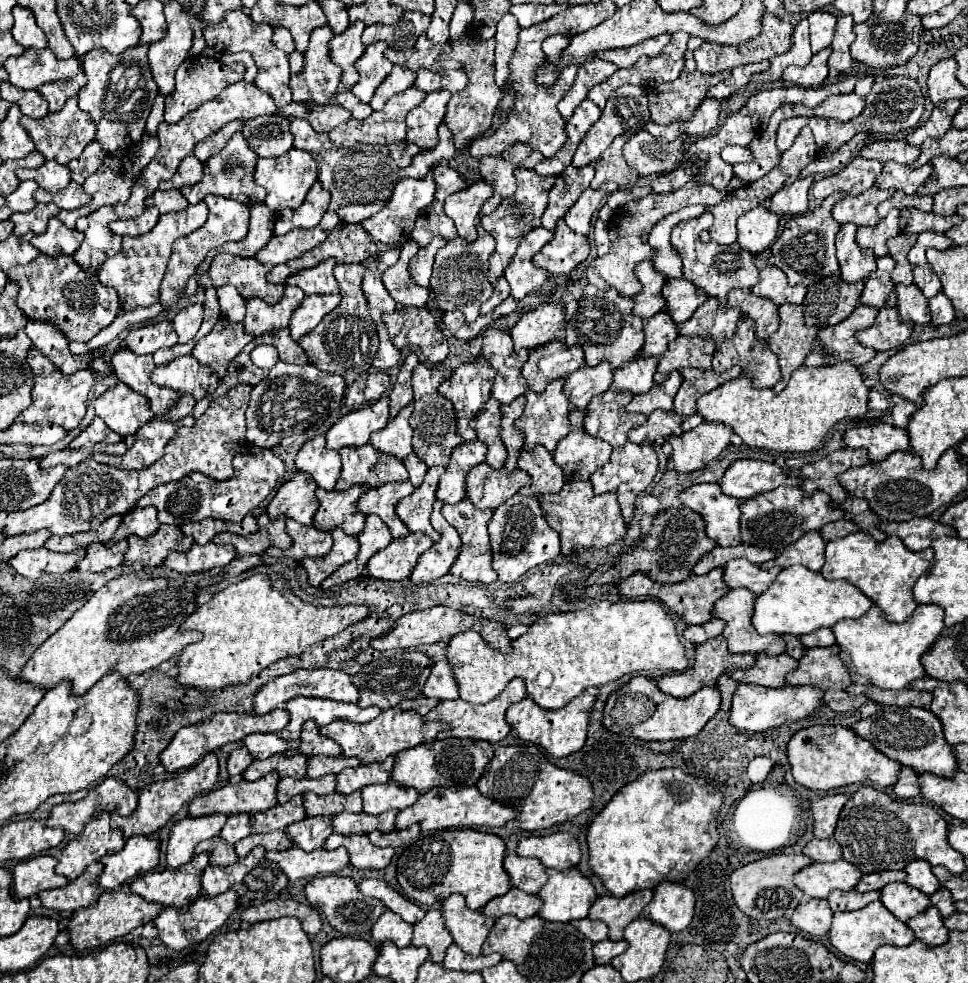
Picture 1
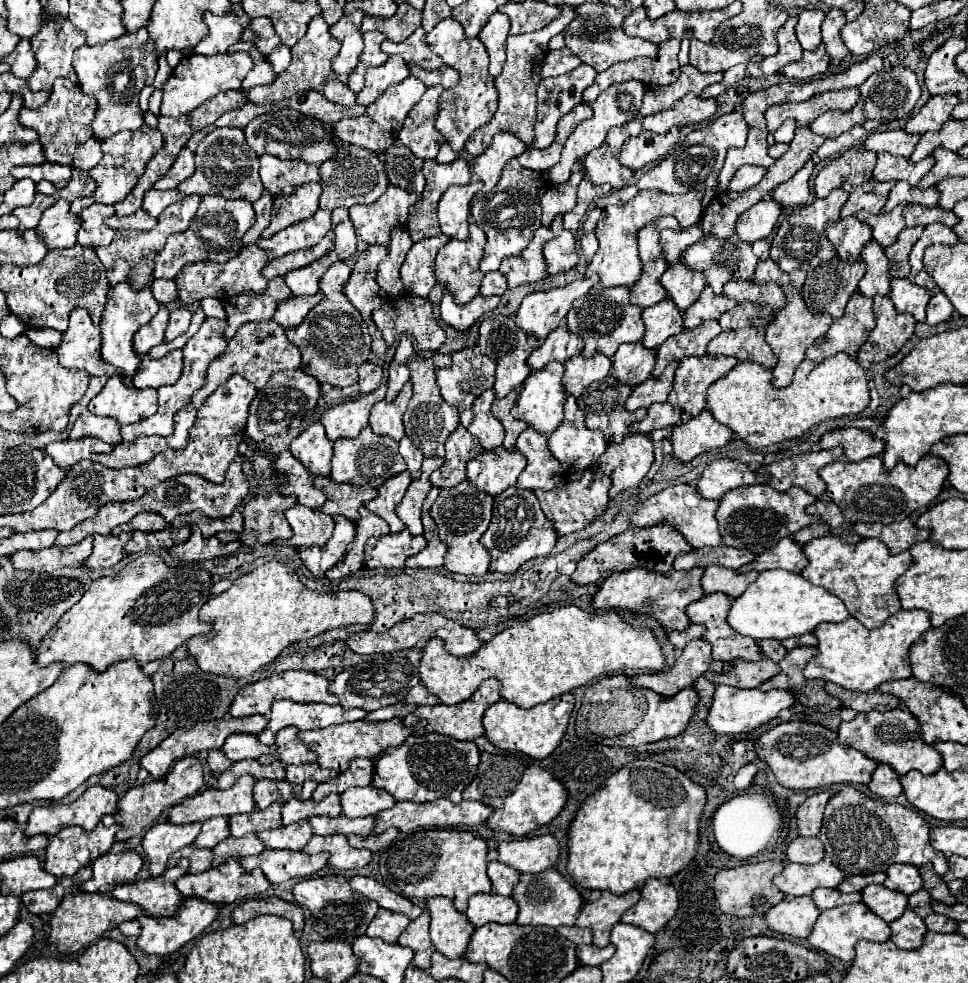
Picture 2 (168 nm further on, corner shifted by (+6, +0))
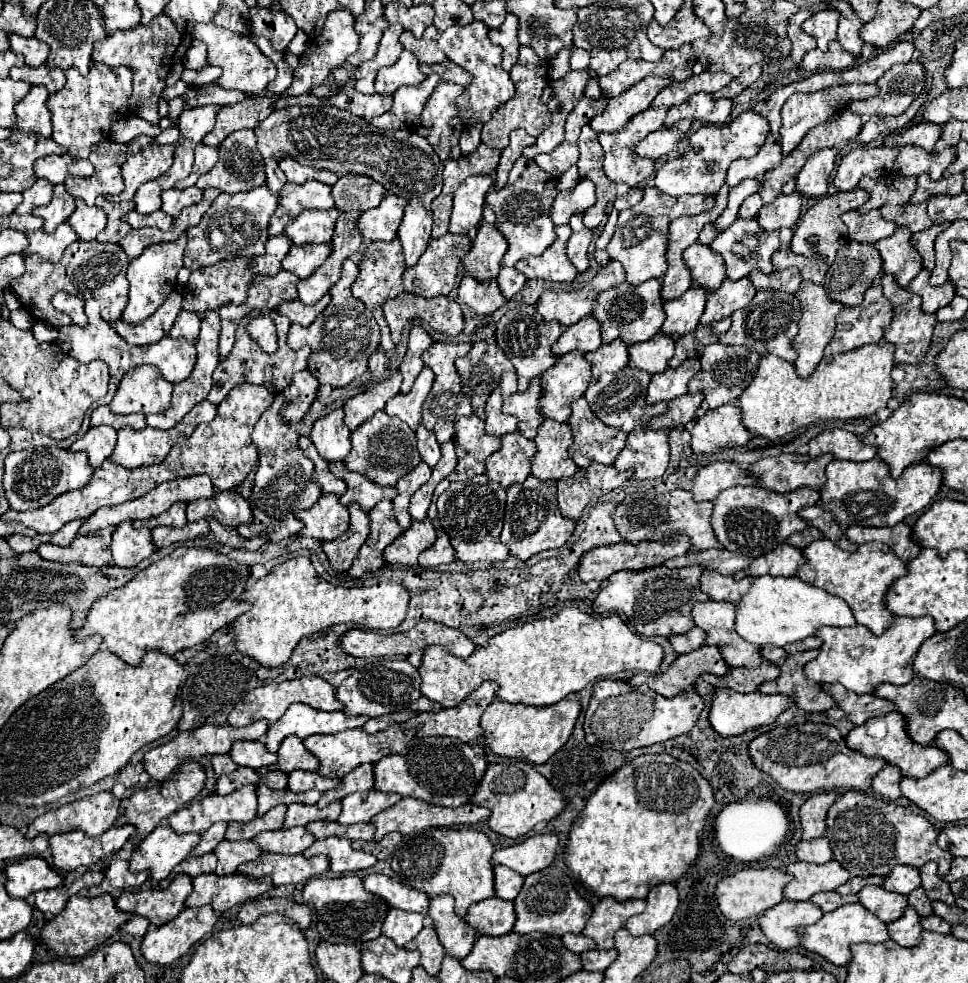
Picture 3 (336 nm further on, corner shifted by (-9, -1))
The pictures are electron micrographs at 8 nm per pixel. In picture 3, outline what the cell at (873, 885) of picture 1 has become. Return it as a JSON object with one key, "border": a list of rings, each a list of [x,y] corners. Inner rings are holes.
{"border":[[[853,877],[851,881],[847,881],[845,885],[841,885],[837,891],[841,895],[849,895],[849,893],[859,893],[865,885],[883,885],[885,877]]]}

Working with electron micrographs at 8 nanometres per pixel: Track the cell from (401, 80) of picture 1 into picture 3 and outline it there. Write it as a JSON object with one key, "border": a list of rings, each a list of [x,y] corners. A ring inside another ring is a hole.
{"border":[[[403,51],[399,61],[391,67],[383,67],[375,79],[375,91],[379,95],[393,95],[403,85],[419,85],[425,75],[419,71],[419,63],[413,53]]]}

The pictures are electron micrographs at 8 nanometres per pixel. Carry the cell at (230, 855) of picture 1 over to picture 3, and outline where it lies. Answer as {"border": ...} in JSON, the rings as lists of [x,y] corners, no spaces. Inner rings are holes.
{"border":[[[215,853],[191,855],[191,857],[187,857],[185,861],[181,861],[181,863],[175,867],[173,875],[177,875],[177,873],[187,873],[187,875],[191,875],[191,877],[197,877],[197,875],[201,875],[201,873],[213,873],[213,871],[215,871],[215,865],[217,865]]]}

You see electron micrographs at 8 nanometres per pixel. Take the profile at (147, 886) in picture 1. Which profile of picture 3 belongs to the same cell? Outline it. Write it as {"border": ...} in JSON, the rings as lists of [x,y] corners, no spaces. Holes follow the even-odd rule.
{"border":[[[179,873],[167,889],[123,891],[117,899],[121,911],[131,911],[149,919],[153,925],[173,921],[185,909],[185,897],[193,889],[193,879],[187,873]]]}

